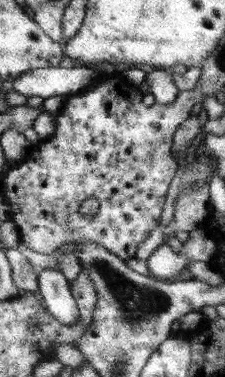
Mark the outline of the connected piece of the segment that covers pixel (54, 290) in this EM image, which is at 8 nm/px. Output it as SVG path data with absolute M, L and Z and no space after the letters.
M58 267L39 269L37 273L43 304L62 324L71 325L78 320L79 308L71 293L69 280Z

